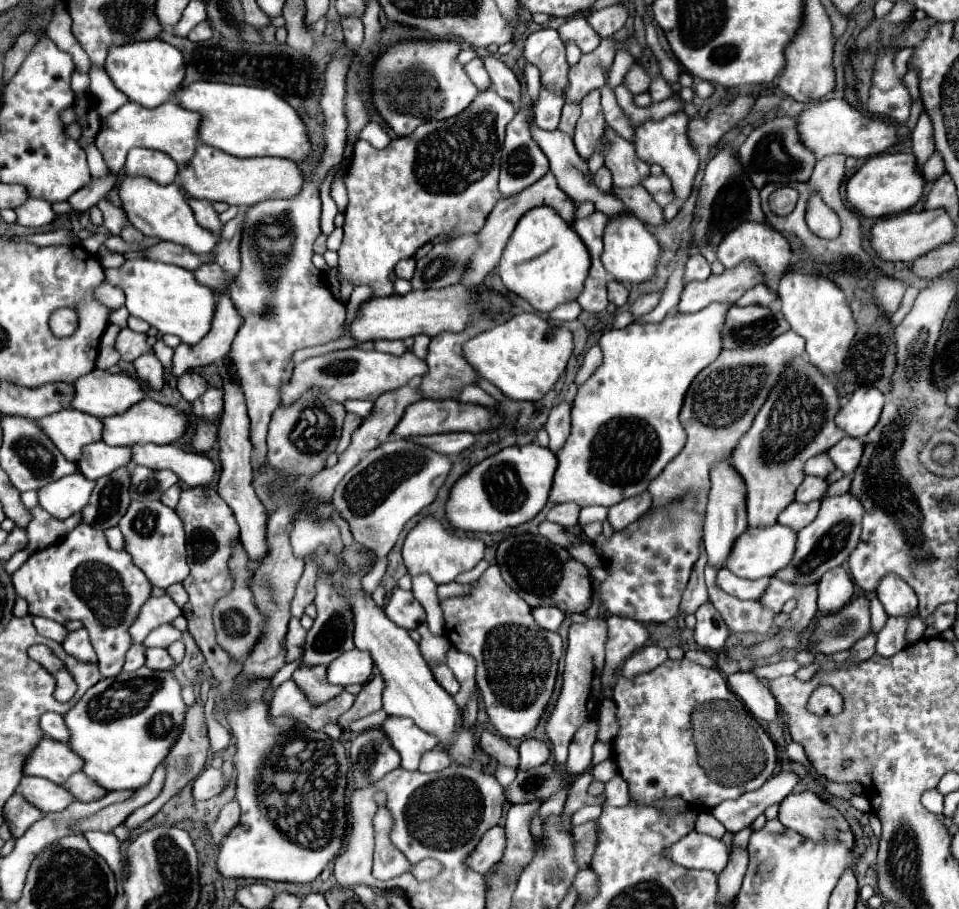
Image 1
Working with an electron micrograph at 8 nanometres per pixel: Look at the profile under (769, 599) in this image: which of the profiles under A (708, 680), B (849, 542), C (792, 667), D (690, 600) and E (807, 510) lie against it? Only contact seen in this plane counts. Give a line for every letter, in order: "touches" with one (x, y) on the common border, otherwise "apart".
A: apart
B: touches (787, 581)
C: apart
D: apart
E: apart

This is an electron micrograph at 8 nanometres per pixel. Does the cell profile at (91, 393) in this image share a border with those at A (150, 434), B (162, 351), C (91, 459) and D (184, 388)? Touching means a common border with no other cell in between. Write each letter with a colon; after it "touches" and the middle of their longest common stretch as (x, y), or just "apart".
A: touches (124, 410)
B: apart
C: apart
D: apart

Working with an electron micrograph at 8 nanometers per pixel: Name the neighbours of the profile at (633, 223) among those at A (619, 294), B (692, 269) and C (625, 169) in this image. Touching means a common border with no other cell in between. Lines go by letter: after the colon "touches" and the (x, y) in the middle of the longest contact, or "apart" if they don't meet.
A: touches (619, 282)
B: apart
C: apart

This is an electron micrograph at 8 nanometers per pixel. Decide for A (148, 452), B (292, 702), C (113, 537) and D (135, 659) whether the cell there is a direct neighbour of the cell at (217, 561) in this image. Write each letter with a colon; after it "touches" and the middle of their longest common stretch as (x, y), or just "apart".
A: touches (197, 488)
B: apart
C: apart
D: apart

